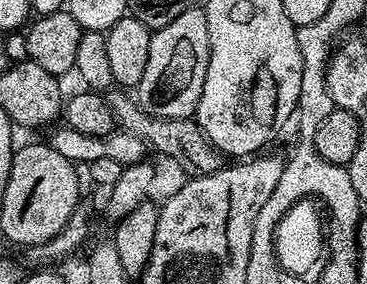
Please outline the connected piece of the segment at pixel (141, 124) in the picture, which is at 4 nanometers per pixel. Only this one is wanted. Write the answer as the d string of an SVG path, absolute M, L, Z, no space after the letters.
M110 90L105 93L106 104L112 110L114 123L121 131L136 134L141 140L146 141L151 149L163 152L170 160L175 160L186 174L210 176L224 166L223 153L218 151L216 145L202 132L202 127L197 119L191 118L156 118L148 114L138 104L133 95L122 90Z

